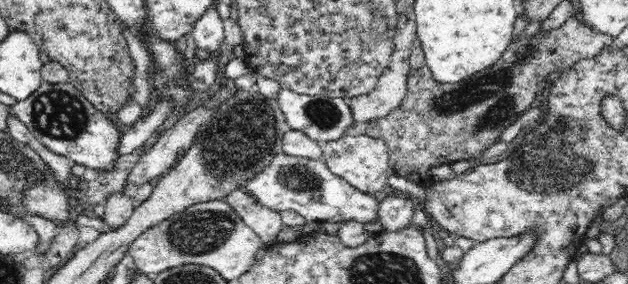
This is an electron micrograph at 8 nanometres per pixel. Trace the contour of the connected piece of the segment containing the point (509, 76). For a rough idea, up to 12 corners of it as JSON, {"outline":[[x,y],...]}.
{"outline":[[574,16],[519,35],[458,83],[411,69],[403,102],[366,123],[390,170],[471,159],[540,83],[611,36]]}

